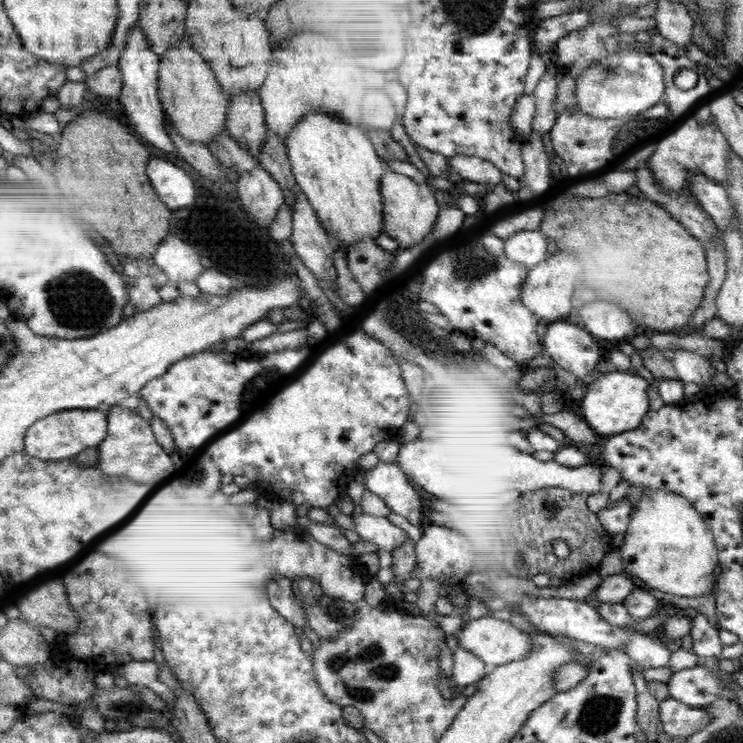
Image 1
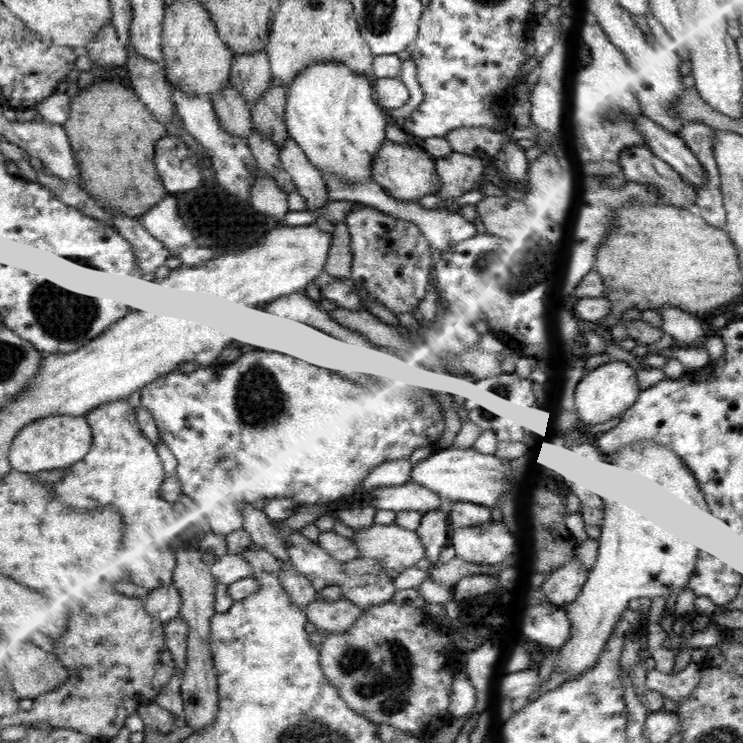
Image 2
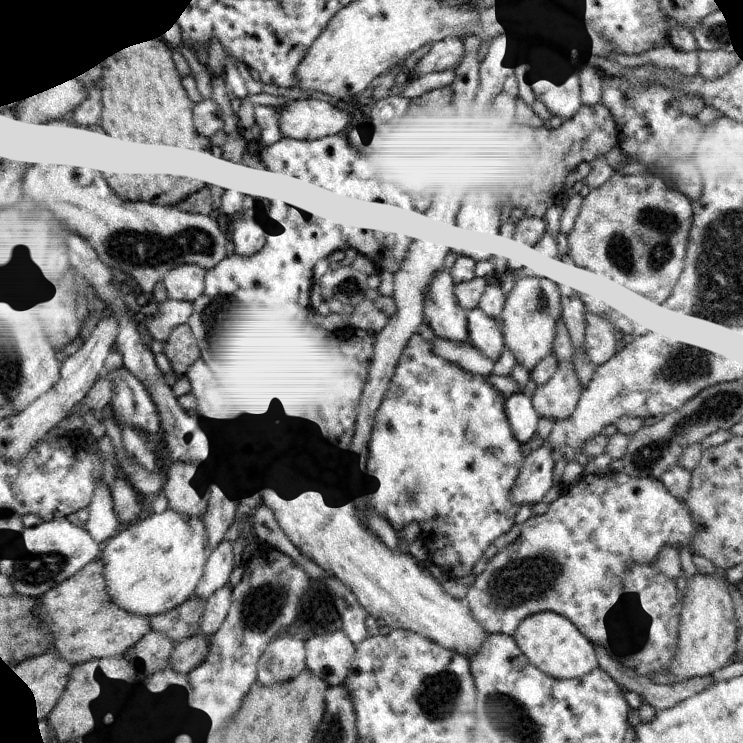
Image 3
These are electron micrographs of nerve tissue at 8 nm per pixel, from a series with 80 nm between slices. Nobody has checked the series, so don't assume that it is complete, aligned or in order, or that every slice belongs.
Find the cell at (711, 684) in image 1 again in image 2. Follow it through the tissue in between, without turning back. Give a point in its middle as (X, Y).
(675, 688)

